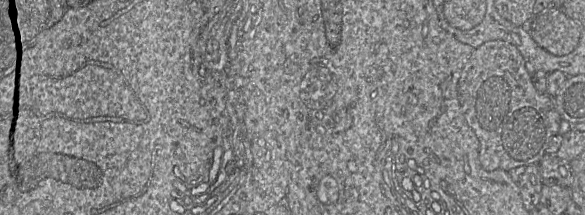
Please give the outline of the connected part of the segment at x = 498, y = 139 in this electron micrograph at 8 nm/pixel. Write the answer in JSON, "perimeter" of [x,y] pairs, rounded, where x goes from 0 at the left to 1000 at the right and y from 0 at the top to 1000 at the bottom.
{"perimeter":[[[839,186],[810,228],[783,377],[783,456],[793,544],[819,651],[821,763],[834,795],[870,795],[921,758],[933,716],[937,660],[957,605],[961,549],[949,507],[945,451],[915,409],[891,247],[867,191]]]}

